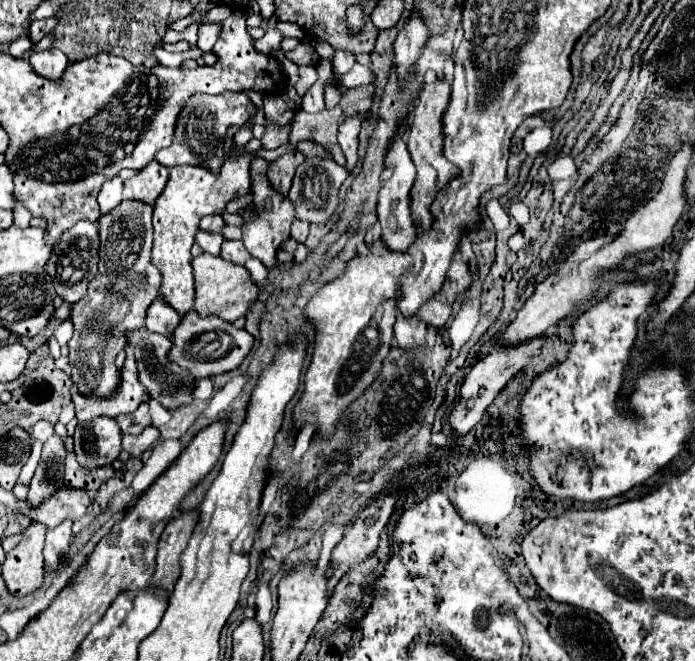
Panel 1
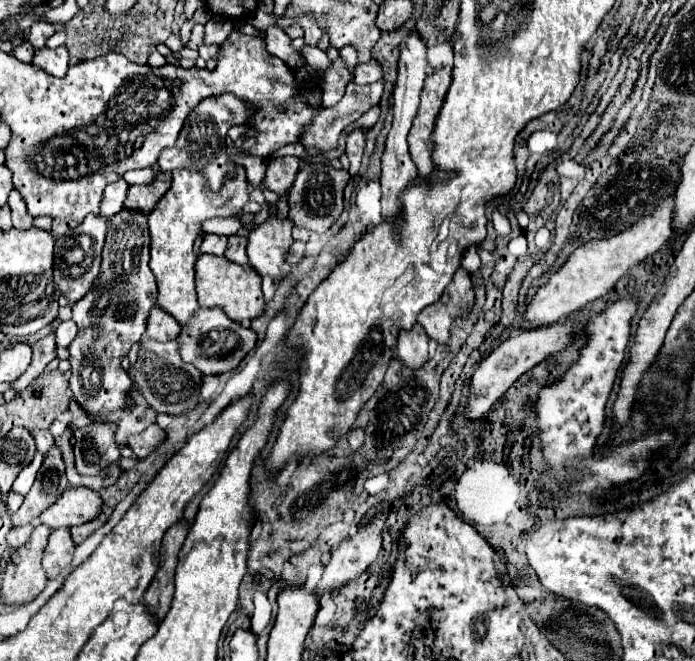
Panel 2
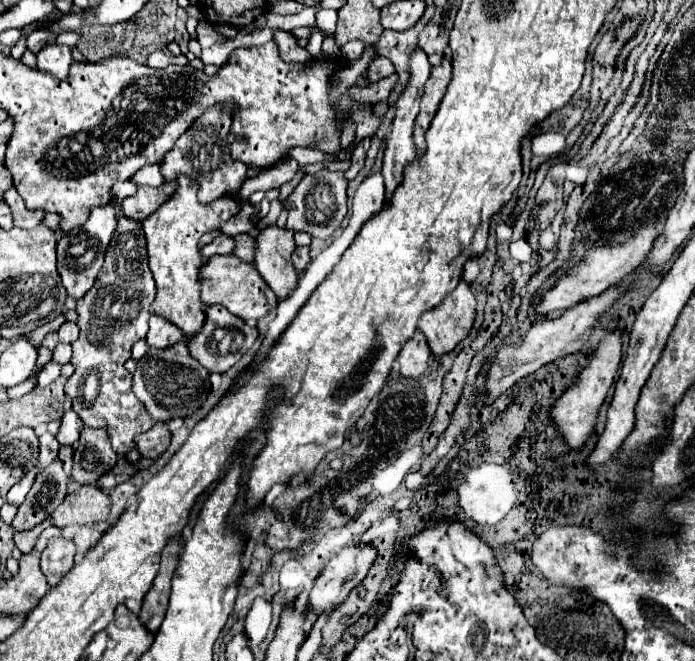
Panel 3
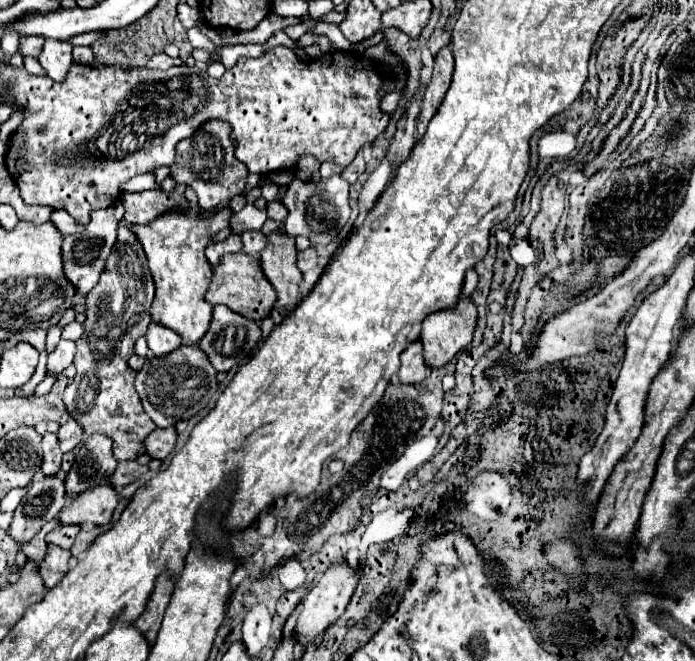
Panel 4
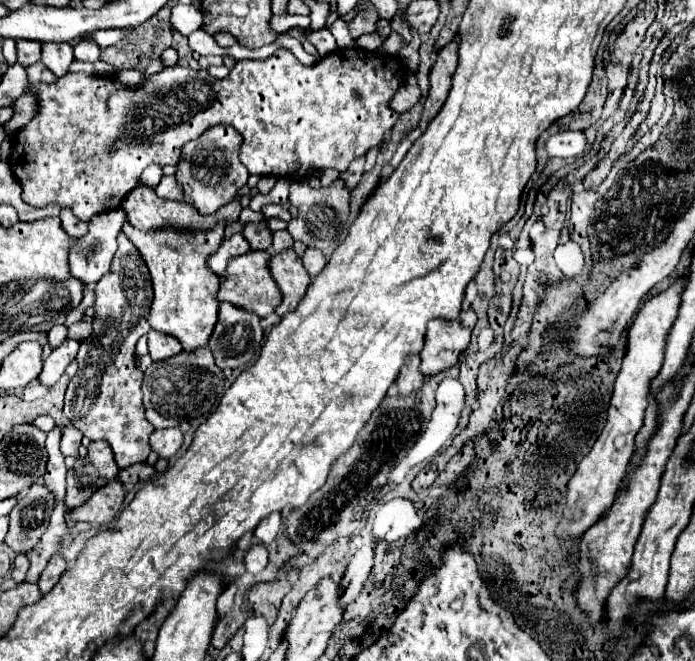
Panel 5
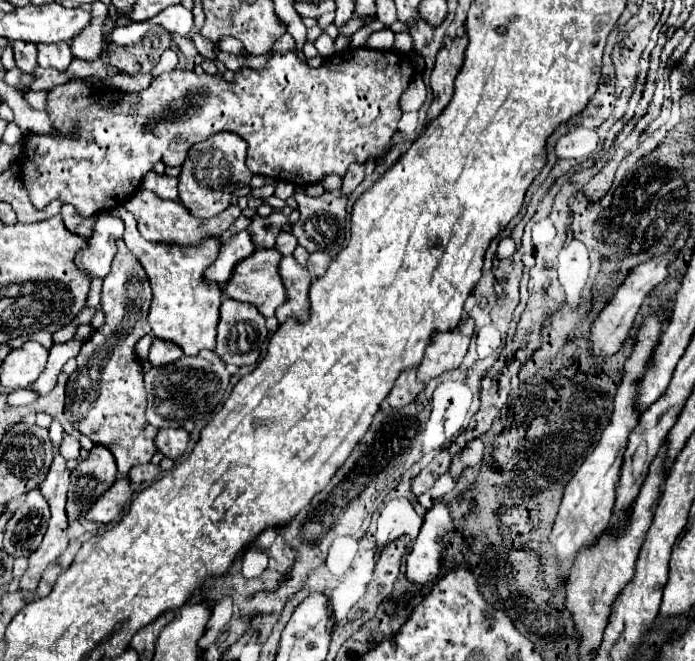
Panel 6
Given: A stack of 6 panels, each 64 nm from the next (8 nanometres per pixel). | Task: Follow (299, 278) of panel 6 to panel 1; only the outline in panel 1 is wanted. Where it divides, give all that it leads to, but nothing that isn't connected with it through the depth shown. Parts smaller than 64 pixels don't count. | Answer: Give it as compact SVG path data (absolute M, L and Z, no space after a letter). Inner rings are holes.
M254 156L250 162L250 176L252 176L252 194L254 194L254 206L256 212L260 214L256 220L244 224L242 228L242 240L246 250L250 252L252 258L260 260L266 268L274 268L278 264L276 254L278 250L284 246L284 242L290 240L290 226L294 222L294 206L290 204L288 198L284 198L282 194L278 194L268 178L266 178L266 170L268 170L268 162L260 156Z

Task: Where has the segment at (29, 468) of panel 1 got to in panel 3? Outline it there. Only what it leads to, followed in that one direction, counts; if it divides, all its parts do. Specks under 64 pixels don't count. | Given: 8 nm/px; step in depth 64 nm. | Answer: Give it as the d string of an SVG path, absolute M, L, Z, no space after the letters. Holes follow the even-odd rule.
M36 468L28 470L28 472L26 472L26 476L24 476L18 484L14 484L14 486L10 488L10 492L6 494L6 502L8 502L8 504L18 506L18 504L26 498L26 494L28 494L28 490L30 490L32 482L34 482L34 476L36 476Z

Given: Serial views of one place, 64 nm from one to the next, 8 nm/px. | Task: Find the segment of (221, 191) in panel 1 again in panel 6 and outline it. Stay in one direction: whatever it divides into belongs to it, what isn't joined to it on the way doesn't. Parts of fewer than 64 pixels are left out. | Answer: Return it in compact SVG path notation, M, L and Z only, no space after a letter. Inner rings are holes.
M118 206L108 214L124 220L126 246L148 274L154 296L148 314L152 334L160 340L174 342L182 348L186 356L198 356L200 350L214 350L222 292L216 284L202 284L202 272L214 262L214 256L220 248L220 240L214 240L214 244L206 244L206 248L174 248L170 244L150 244L142 240L134 216L130 216L124 206Z

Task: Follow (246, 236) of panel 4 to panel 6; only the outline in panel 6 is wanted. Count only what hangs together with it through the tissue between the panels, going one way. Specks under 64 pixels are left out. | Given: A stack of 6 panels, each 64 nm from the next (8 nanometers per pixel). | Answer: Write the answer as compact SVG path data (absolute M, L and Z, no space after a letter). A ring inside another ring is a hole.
M274 210L270 216L254 214L252 224L248 226L250 232L254 232L254 242L262 248L274 248L278 234L284 230L284 226L294 226L298 220L298 210L292 210L290 214L284 214L280 210Z

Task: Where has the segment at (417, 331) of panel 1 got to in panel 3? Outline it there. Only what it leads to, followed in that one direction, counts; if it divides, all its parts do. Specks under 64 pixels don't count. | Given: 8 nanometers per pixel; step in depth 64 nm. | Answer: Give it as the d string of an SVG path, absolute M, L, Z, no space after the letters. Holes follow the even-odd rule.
M416 332L408 344L404 344L400 356L400 374L408 378L418 378L430 366L430 350L426 348L426 338L422 332Z

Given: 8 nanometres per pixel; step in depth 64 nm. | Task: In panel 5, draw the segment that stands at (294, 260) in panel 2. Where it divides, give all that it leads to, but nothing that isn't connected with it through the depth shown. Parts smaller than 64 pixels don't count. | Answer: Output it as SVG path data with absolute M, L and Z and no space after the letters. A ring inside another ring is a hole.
M312 248L306 250L302 262L304 262L304 268L308 270L310 276L318 276L318 274L324 270L324 266L326 266L324 254L322 254L320 250L312 250Z

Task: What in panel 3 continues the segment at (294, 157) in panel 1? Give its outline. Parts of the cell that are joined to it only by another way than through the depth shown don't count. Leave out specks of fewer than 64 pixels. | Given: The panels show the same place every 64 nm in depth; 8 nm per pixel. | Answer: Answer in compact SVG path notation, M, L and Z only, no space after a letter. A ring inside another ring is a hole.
M294 158L286 160L286 164L278 164L278 168L266 168L266 172L260 172L256 178L248 178L246 184L238 192L238 200L244 204L252 192L280 188L282 184L290 182L298 170L298 162Z

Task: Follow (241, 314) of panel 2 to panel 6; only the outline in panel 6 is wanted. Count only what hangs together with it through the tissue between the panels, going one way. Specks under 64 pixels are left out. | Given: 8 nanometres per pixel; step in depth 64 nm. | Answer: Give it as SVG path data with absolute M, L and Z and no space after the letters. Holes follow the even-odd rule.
M258 248L254 256L248 256L246 260L242 260L242 264L238 264L238 268L234 270L234 276L230 278L230 284L222 288L222 292L234 300L254 304L266 318L274 316L274 310L286 302L286 288L278 274L280 260L282 260L282 254L276 248L270 248L270 250Z

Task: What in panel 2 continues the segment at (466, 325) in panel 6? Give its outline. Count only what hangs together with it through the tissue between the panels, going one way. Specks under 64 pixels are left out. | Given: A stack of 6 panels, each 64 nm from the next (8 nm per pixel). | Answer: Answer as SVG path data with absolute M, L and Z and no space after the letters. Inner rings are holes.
M462 268L454 274L450 288L442 294L438 304L424 308L418 316L418 324L424 326L426 334L440 346L450 342L450 326L464 314L468 314L474 306L474 290L468 272Z

